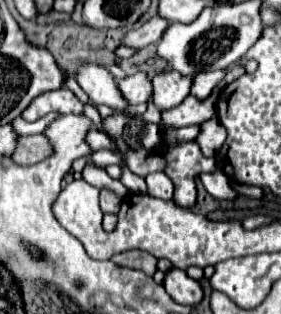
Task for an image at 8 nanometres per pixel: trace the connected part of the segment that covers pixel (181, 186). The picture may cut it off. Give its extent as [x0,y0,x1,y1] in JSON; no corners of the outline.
[164,142,216,208]

